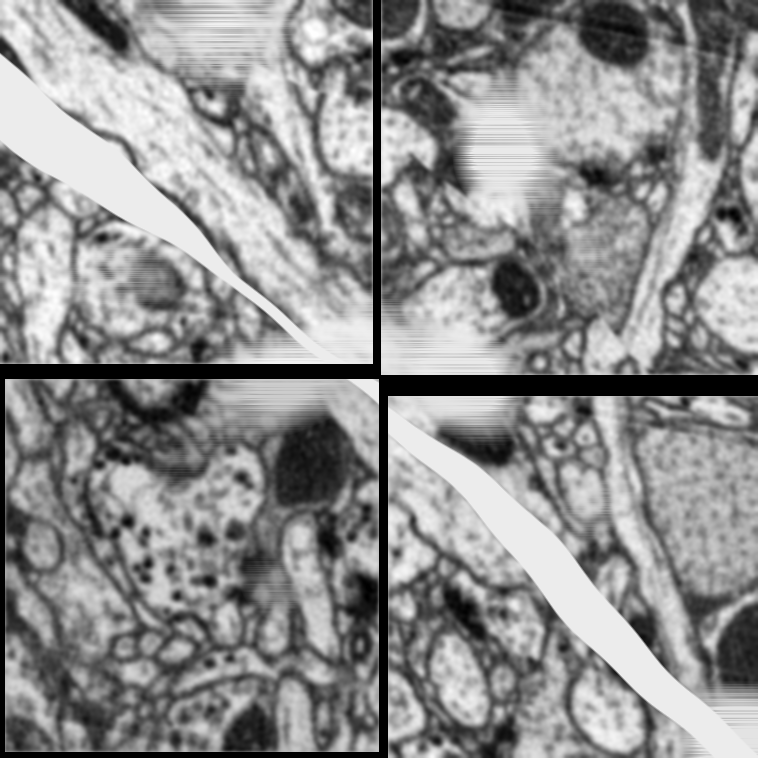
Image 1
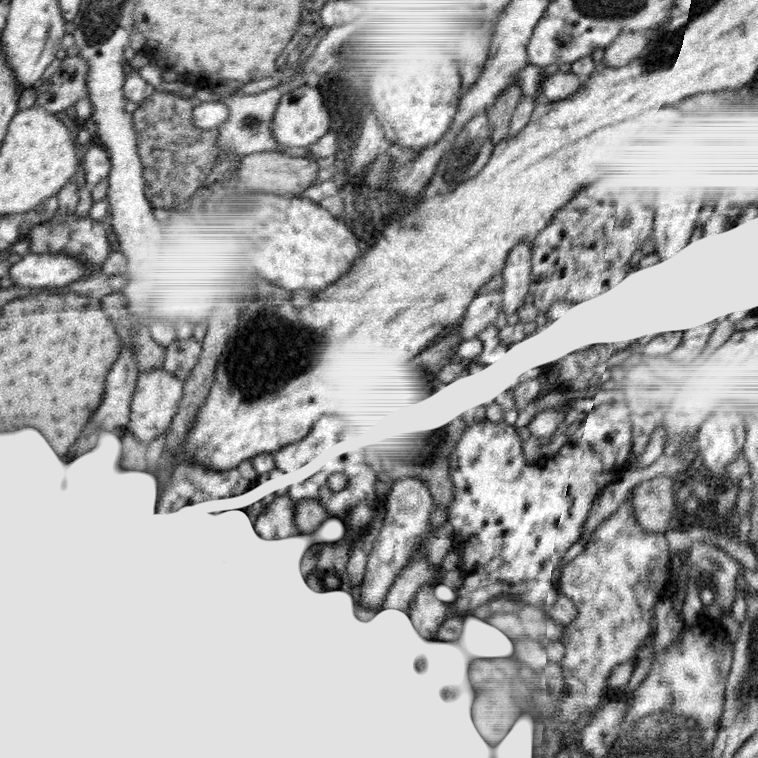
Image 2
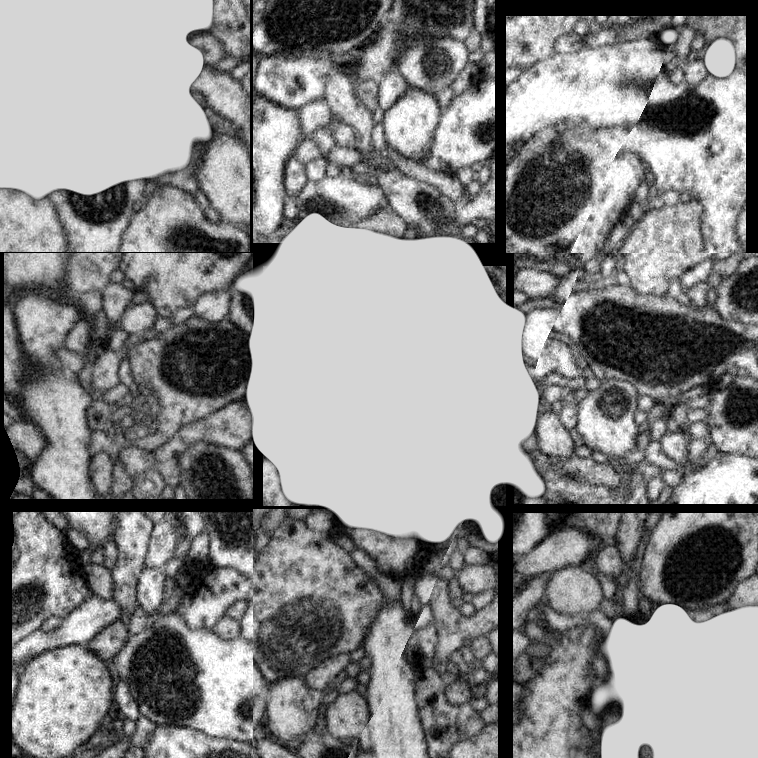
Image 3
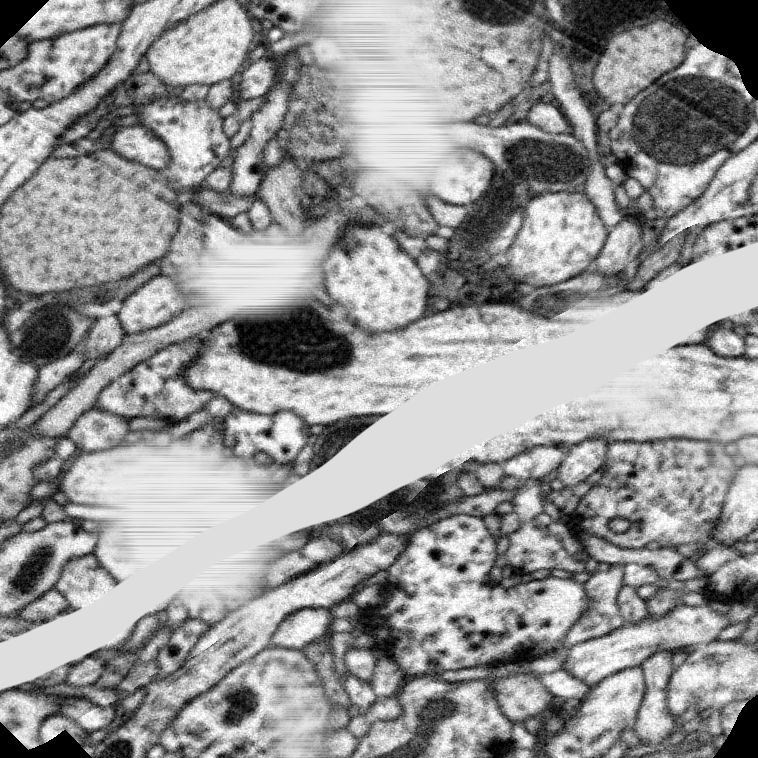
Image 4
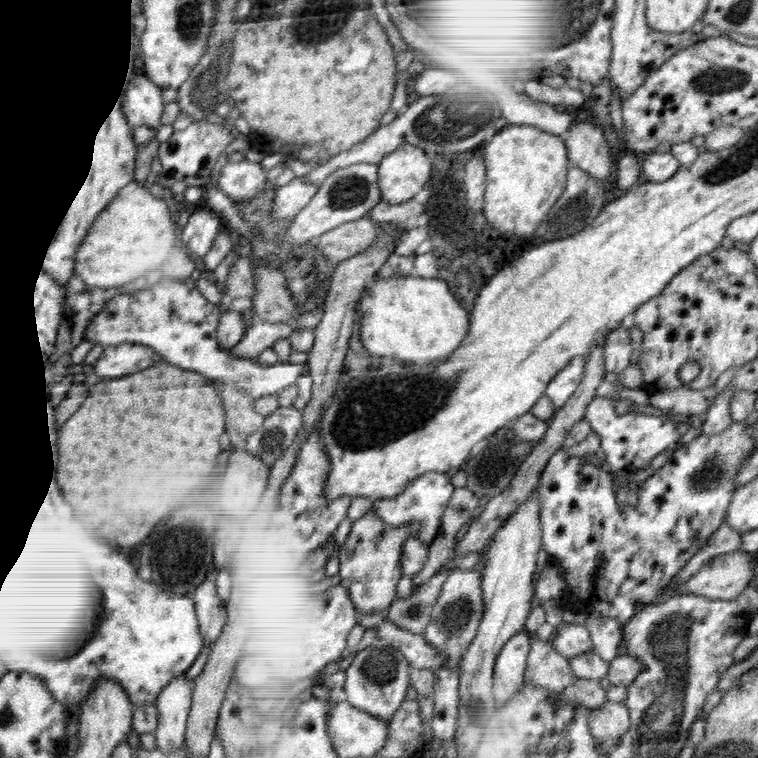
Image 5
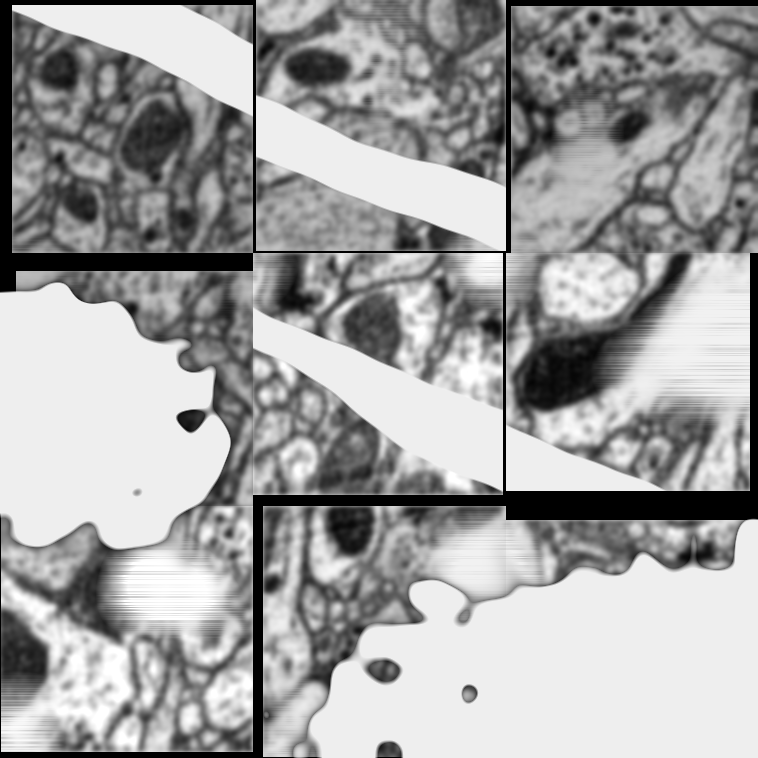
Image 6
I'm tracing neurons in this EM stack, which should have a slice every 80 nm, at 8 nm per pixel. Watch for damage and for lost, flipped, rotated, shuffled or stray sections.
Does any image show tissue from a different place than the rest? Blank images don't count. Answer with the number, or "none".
3

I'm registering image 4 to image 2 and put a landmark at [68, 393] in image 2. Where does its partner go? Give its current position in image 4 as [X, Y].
[99, 251]

